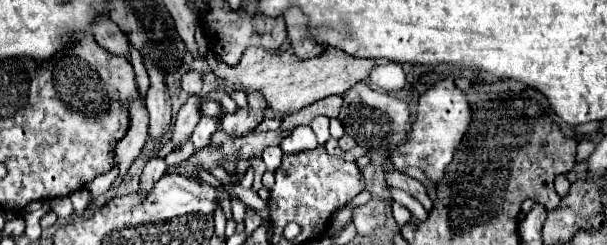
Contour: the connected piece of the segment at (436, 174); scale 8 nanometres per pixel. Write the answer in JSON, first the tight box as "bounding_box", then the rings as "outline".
{"bounding_box":[390,79,472,183],"outline":[[[442,79],[434,83],[426,93],[420,95],[416,121],[408,131],[406,143],[398,145],[390,155],[394,169],[402,171],[404,167],[414,165],[414,167],[420,167],[434,183],[438,183],[444,177],[446,165],[452,161],[452,153],[456,145],[462,141],[464,131],[468,131],[470,117],[472,113],[470,113],[466,95],[454,85],[452,79]]]}

